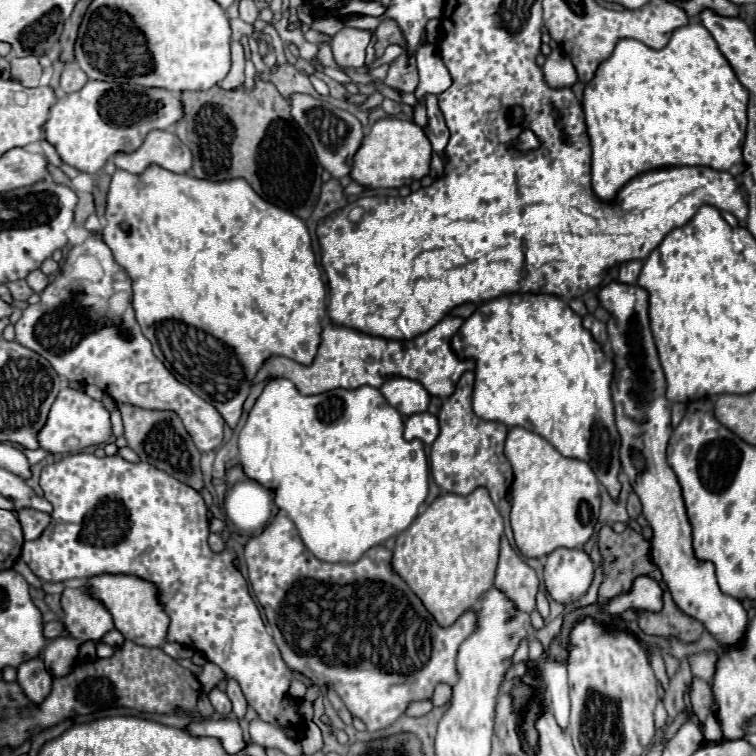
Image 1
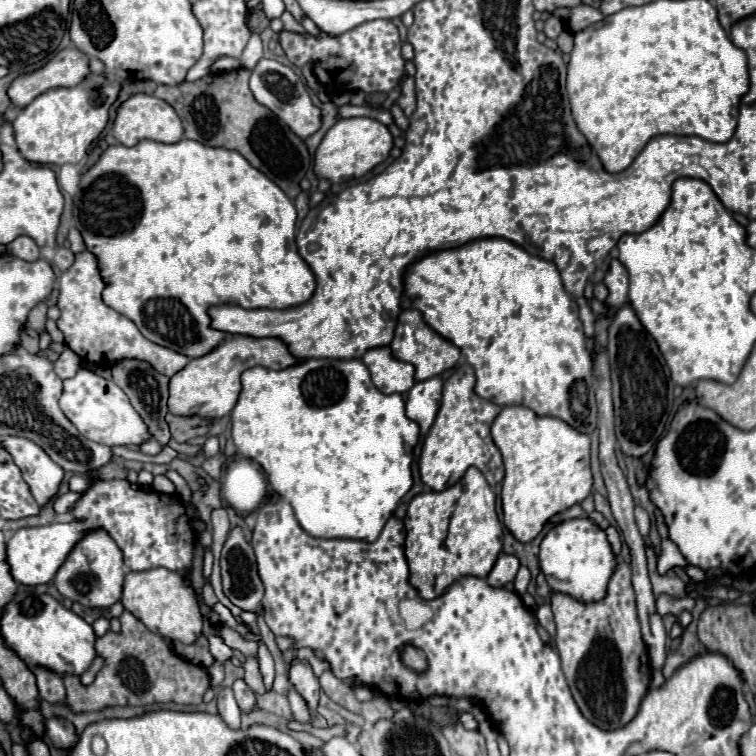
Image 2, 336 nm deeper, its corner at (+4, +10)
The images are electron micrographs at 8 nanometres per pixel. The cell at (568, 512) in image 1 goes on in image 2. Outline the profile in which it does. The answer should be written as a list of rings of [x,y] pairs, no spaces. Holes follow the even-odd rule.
[[[522,405],[500,411],[492,425],[492,439],[502,453],[506,477],[501,501],[504,525],[520,543],[530,543],[558,513],[582,503],[592,493],[590,437],[556,417],[536,417]]]

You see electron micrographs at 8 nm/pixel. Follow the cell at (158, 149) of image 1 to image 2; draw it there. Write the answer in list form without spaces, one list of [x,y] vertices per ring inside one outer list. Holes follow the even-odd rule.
[[[138,93],[138,95],[132,95],[118,109],[118,115],[114,121],[114,137],[118,139],[118,143],[122,143],[126,147],[134,147],[142,139],[152,139],[158,143],[178,143],[184,137],[184,129],[182,129],[180,117],[168,103],[164,103],[162,99],[158,99],[154,95]]]

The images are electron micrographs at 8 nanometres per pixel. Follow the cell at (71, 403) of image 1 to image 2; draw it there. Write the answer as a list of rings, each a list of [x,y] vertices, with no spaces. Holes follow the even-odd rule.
[[[80,369],[74,377],[64,379],[60,409],[84,437],[102,445],[140,445],[150,437],[144,421],[130,405],[126,393],[114,381],[106,381],[88,369]]]

